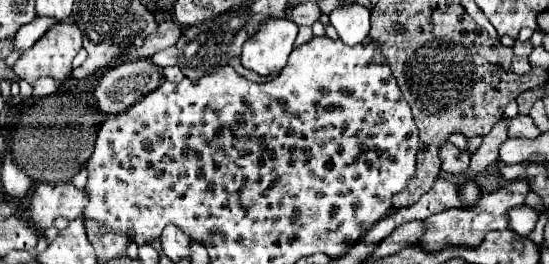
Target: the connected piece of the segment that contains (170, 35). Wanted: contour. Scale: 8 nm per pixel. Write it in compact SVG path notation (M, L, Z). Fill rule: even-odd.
M163 21L163 23L159 23L157 31L151 33L151 35L145 39L143 47L135 51L135 55L133 55L133 53L127 53L127 55L125 55L125 61L145 59L145 57L151 57L153 53L157 53L157 51L161 51L161 49L165 49L165 47L177 45L181 33L183 33L183 27L177 25L177 21Z

